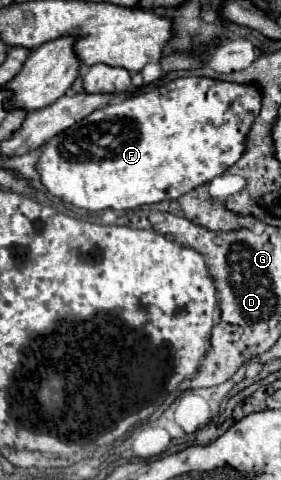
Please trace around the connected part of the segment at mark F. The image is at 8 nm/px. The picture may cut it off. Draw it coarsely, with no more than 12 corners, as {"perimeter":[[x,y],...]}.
{"perimeter":[[179,78],[43,144],[89,212],[175,200],[241,158],[257,86]]}

